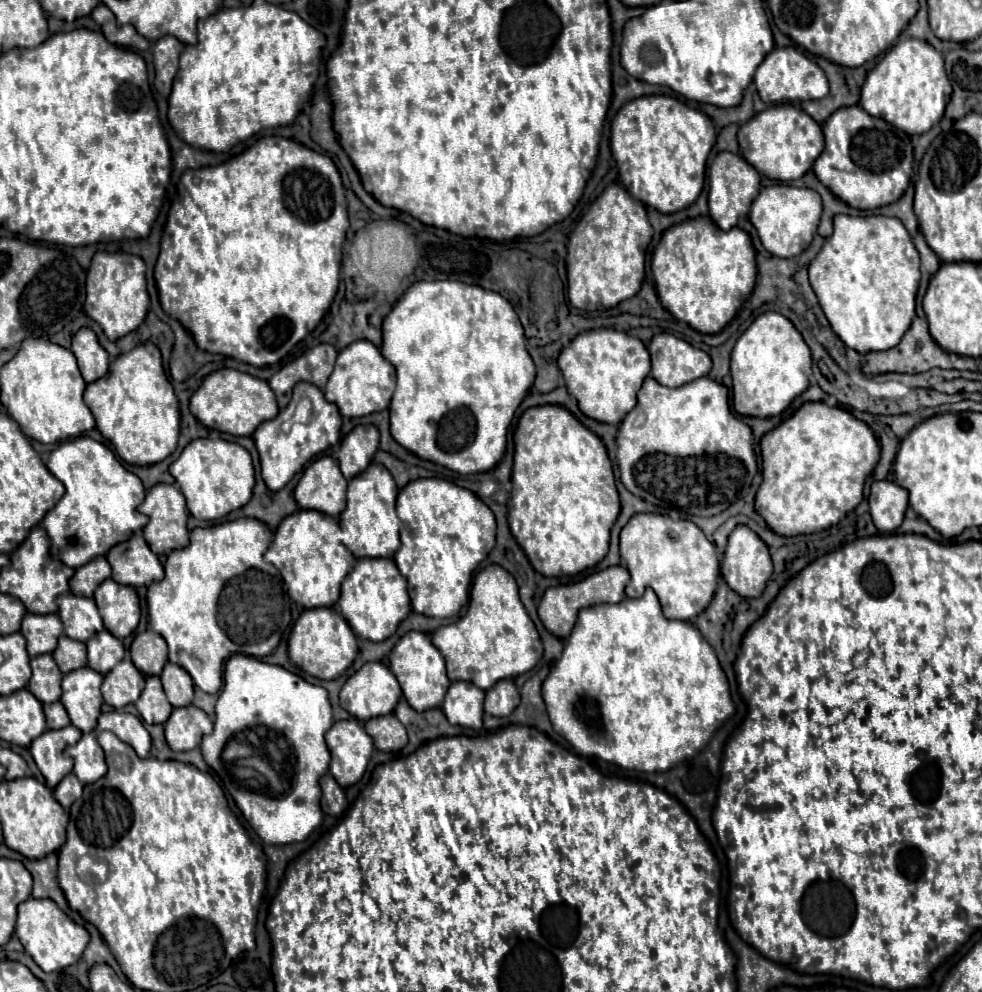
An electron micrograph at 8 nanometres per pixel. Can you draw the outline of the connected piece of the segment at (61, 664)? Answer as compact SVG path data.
M60 636L58 646L52 652L52 658L56 660L56 664L62 672L82 668L82 666L86 666L86 644L72 640L68 636Z

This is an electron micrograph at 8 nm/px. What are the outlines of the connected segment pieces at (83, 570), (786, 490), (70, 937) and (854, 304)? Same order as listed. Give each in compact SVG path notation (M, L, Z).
M104 556L90 560L88 564L76 568L70 578L70 592L76 596L92 596L96 586L110 576L110 564Z
M804 402L790 418L762 436L760 448L762 484L756 492L756 510L762 514L766 524L782 536L812 534L834 526L862 502L866 476L872 474L880 458L880 444L872 428L848 410L828 406L826 402Z
M30 896L18 906L16 936L20 938L24 950L36 960L36 964L44 968L44 972L54 972L72 966L90 940L88 932L80 924L76 924L54 900L34 896Z
M836 214L834 232L810 262L808 276L832 330L858 352L896 346L916 316L920 254L898 218Z

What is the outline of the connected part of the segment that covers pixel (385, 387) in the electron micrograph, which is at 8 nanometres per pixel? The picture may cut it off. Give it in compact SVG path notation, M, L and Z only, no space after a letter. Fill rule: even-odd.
M356 340L350 346L346 346L334 364L334 372L328 378L328 384L324 388L324 396L328 402L334 402L342 416L354 418L354 416L368 416L372 412L382 412L388 408L392 394L396 386L396 370L380 350L368 342L368 340Z

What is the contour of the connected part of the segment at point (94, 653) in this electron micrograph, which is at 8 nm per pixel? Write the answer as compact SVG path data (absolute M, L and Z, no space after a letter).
M108 630L96 632L88 642L88 666L100 674L106 674L124 656L122 642Z

